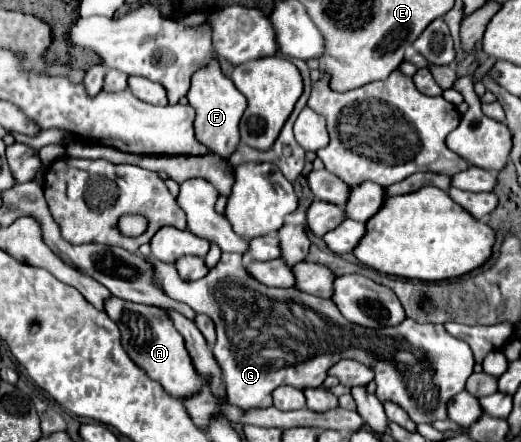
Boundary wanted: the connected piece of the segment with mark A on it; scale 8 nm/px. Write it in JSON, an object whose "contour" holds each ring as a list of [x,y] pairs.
{"contour":[[[110,297],[104,305],[106,305],[104,311],[108,313],[108,317],[118,323],[118,329],[122,335],[122,347],[126,349],[130,359],[138,367],[142,367],[142,371],[146,371],[146,375],[152,381],[158,381],[170,397],[184,401],[196,395],[198,391],[202,391],[204,387],[208,387],[208,377],[196,371],[186,351],[182,335],[174,329],[172,321],[164,311],[160,311],[160,307],[140,305],[118,297]]]}

